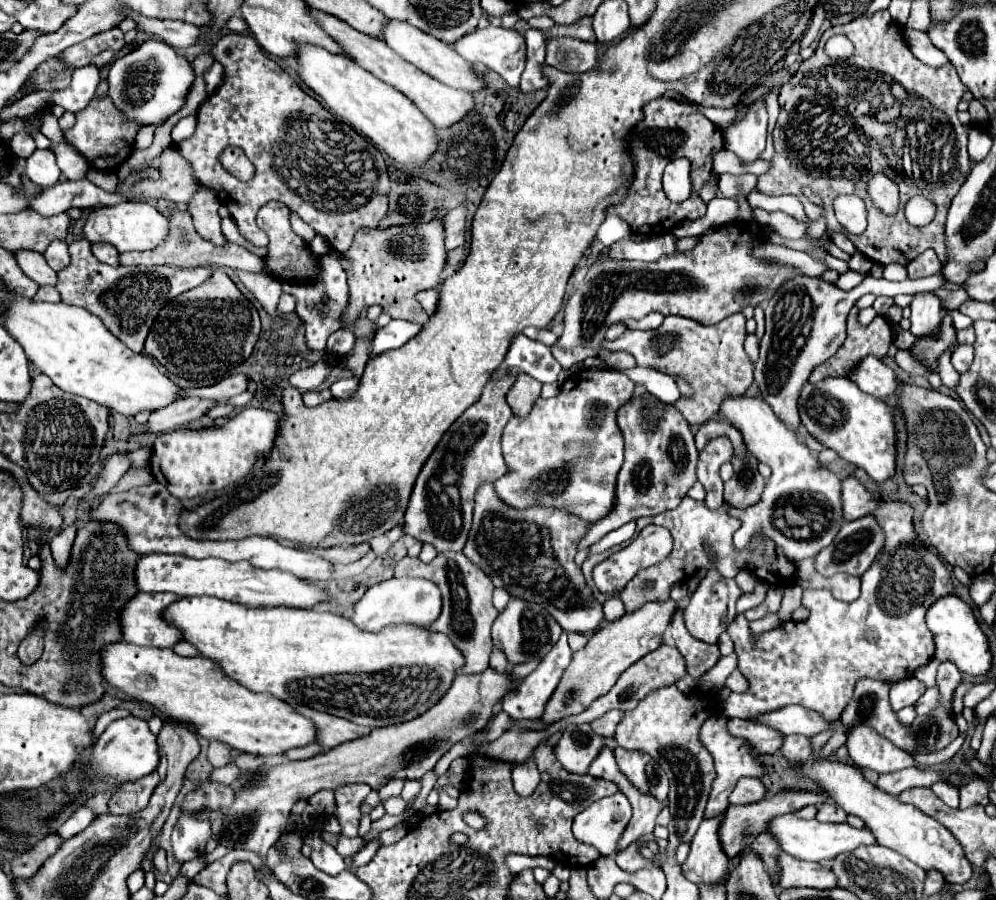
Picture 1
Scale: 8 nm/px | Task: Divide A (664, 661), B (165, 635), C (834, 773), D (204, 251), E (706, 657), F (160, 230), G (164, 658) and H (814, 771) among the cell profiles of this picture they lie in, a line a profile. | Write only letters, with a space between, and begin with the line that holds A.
A
B
C H
D
E
F
G

